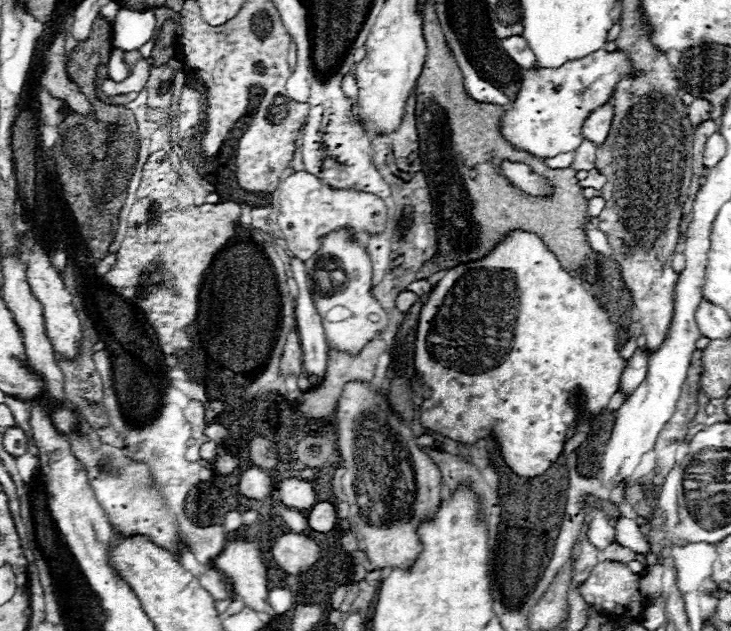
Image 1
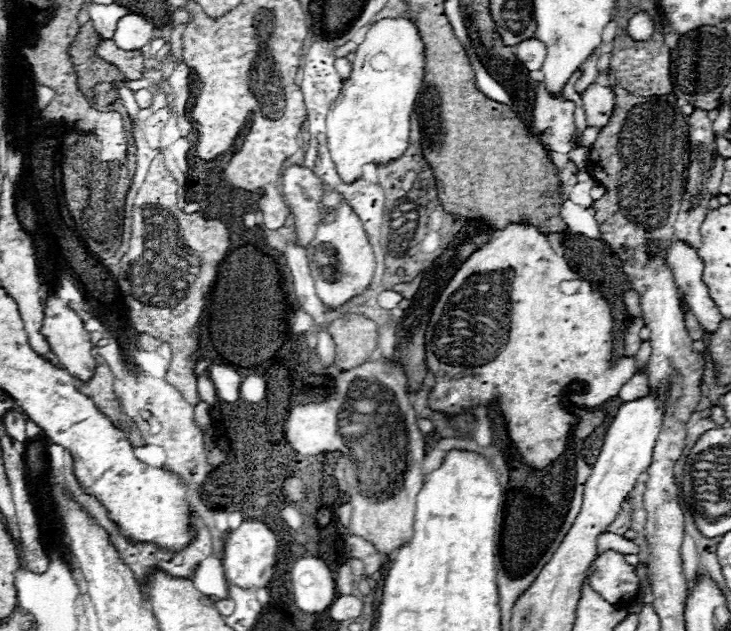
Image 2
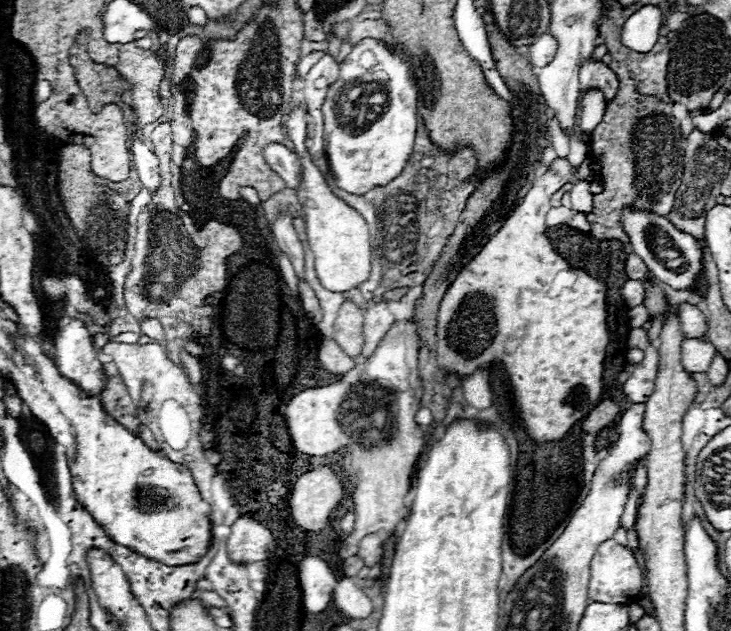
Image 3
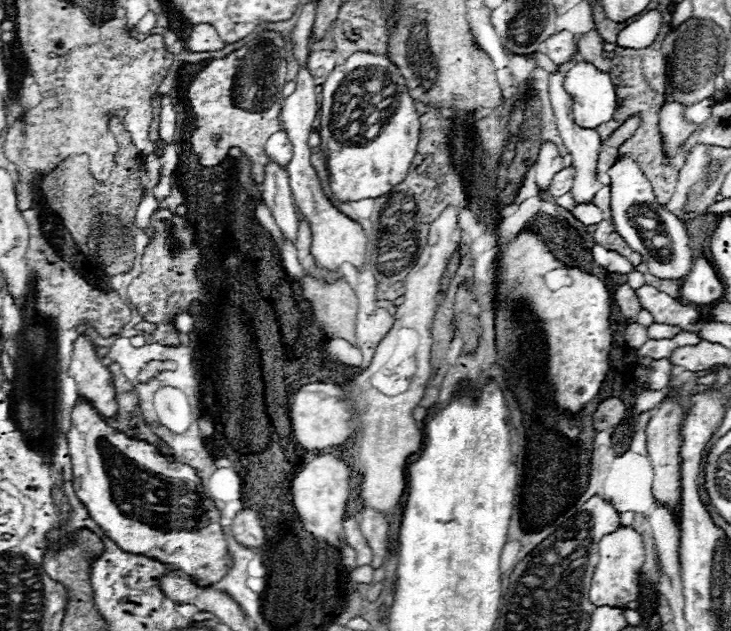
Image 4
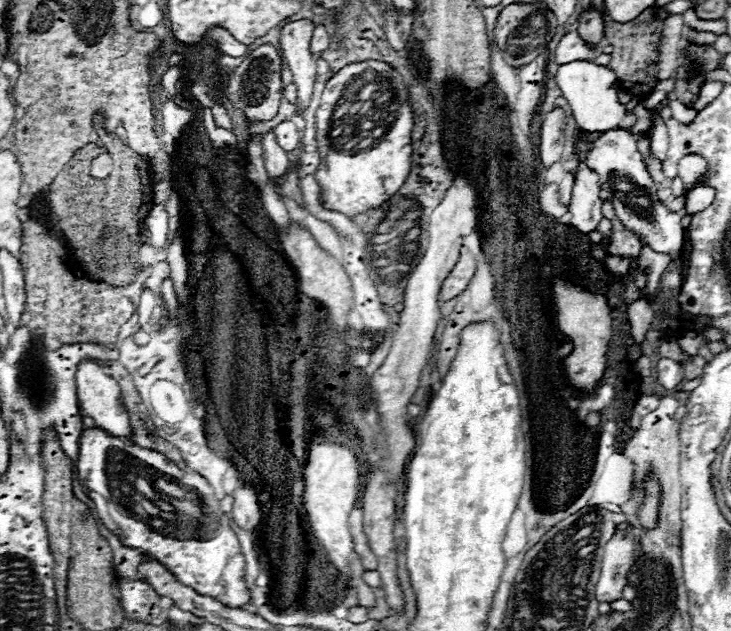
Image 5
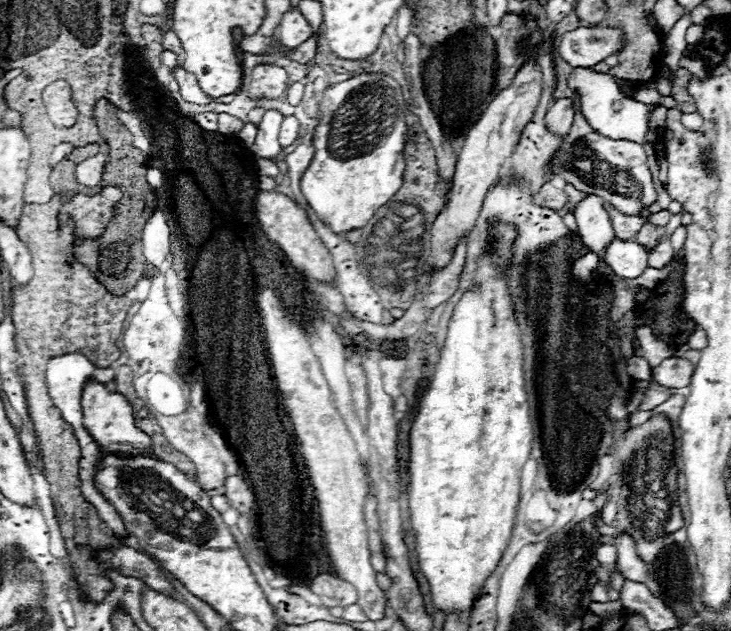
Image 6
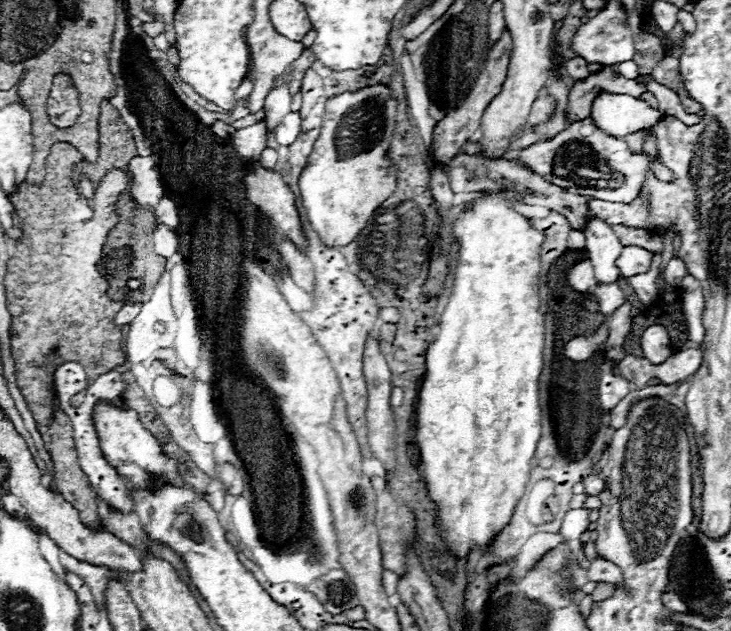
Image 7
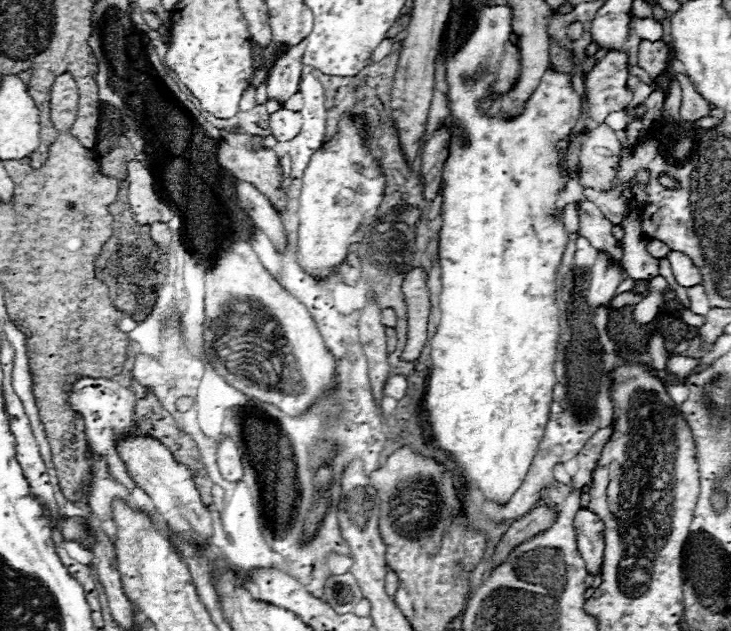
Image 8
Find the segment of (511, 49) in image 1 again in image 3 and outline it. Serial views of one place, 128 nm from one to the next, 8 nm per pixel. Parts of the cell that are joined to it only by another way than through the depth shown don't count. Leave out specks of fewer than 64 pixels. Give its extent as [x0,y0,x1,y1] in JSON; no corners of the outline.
[530,34,558,66]

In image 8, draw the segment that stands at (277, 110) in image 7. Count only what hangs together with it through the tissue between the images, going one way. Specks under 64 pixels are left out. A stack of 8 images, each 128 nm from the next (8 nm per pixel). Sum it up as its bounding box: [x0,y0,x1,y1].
[268,42,304,102]

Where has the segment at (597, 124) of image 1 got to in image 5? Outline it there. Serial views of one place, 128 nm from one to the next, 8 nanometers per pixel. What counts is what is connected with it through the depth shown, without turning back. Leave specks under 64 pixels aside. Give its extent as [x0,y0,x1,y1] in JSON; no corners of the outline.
[578,8,604,46]

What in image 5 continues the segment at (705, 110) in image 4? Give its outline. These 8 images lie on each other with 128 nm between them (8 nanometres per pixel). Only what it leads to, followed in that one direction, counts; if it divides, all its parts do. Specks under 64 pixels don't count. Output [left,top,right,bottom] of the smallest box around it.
[668,100,698,124]

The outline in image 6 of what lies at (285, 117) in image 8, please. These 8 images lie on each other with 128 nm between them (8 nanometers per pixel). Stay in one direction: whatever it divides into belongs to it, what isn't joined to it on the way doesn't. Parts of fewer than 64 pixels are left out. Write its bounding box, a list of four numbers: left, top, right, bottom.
[278,116,300,146]

